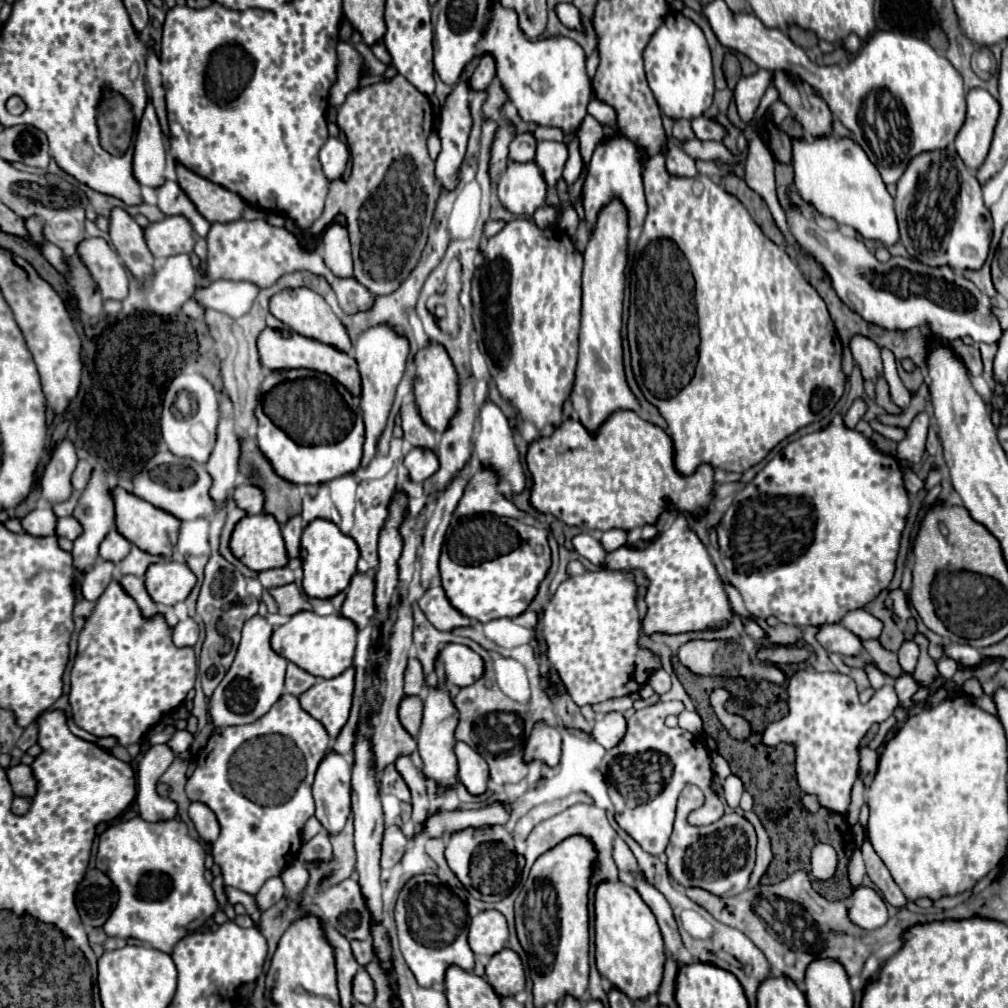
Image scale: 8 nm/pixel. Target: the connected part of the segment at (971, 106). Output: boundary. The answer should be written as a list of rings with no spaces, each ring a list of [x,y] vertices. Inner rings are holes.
[[[972,88],[966,96],[966,102],[966,120],[954,144],[964,164],[976,172],[988,156],[988,146],[992,142],[992,130],[1000,114],[1000,104],[984,88]]]

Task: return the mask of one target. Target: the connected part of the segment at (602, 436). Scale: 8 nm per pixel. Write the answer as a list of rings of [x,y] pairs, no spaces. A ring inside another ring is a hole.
[[[616,410],[612,416],[608,416],[608,420],[604,420],[596,434],[590,434],[580,420],[564,420],[562,424],[554,426],[550,436],[540,436],[530,442],[526,464],[532,474],[530,504],[534,510],[540,514],[552,514],[568,526],[632,530],[644,524],[654,524],[660,512],[666,508],[688,510],[696,514],[698,510],[706,510],[712,500],[712,466],[702,464],[690,476],[680,474],[674,468],[674,446],[670,436],[632,410]]]

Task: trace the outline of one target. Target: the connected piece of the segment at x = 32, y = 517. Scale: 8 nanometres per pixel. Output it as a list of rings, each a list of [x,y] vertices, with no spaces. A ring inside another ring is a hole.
[[[36,508],[26,518],[22,518],[22,526],[32,536],[54,536],[56,534],[56,514],[52,508]]]

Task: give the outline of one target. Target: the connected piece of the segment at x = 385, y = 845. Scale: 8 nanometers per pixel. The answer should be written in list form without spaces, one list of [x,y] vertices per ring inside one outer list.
[[[388,826],[384,830],[382,840],[382,868],[392,868],[404,856],[406,836],[400,832],[398,826]]]

